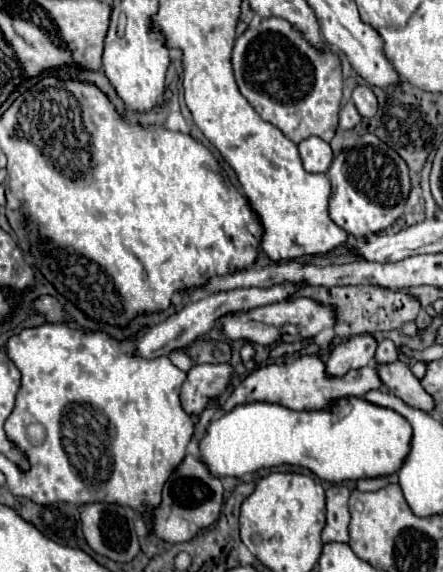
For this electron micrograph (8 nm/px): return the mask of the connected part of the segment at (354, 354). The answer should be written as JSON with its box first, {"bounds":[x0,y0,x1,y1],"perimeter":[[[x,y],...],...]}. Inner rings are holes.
{"bounds":[325,334,377,378],"perimeter":[[[369,334],[351,336],[349,340],[341,342],[331,350],[325,362],[327,376],[339,378],[339,376],[345,376],[349,370],[359,370],[367,366],[375,356],[375,348],[377,348],[377,342],[373,336]]]}

